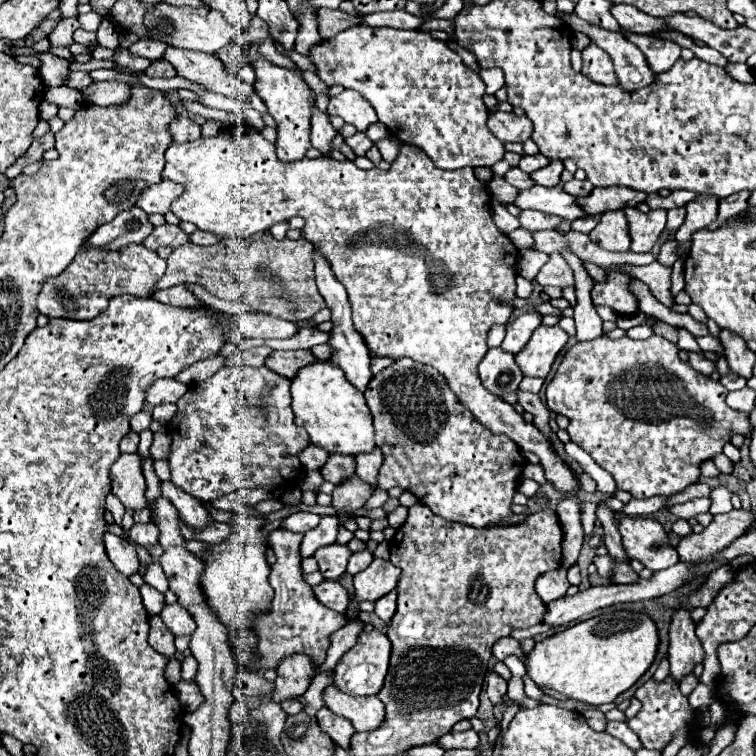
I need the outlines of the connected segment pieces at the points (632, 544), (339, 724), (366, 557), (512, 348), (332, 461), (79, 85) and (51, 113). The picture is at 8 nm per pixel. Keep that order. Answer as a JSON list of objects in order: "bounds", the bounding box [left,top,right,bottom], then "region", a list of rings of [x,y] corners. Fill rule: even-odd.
[{"bounds":[618,514,678,572],"region":[[[620,514],[618,530],[626,556],[642,562],[646,568],[660,572],[678,562],[678,552],[670,546],[664,528],[654,518],[632,518]]]},{"bounds":[316,706,354,750],"region":[[[322,706],[322,708],[318,710],[318,716],[316,716],[316,718],[318,718],[318,726],[320,726],[336,744],[340,744],[342,748],[348,750],[348,740],[350,740],[352,734],[354,734],[354,728],[352,728],[350,720],[334,714],[334,712],[328,710],[326,706]]]},{"bounds":[348,550,374,576],"region":[[[368,550],[354,552],[354,554],[352,554],[352,558],[350,558],[350,562],[348,562],[348,572],[354,576],[354,574],[358,574],[360,570],[368,568],[372,560],[374,560],[374,556],[372,556]]]},{"bounds":[500,312,542,354],"region":[[[534,312],[520,314],[516,320],[512,320],[506,326],[506,336],[504,336],[500,348],[504,352],[510,352],[510,354],[520,352],[526,346],[526,342],[530,340],[532,332],[540,326],[540,320],[542,320],[542,316],[534,314]]]},{"bounds":[320,456,356,486],"region":[[[330,456],[328,464],[324,464],[324,468],[320,472],[322,472],[324,480],[338,486],[344,480],[348,480],[350,476],[354,476],[354,468],[356,468],[354,458],[350,458],[350,456]]]},{"bounds":[66,72,94,90],"region":[[[72,72],[72,78],[66,80],[66,86],[76,90],[86,90],[90,84],[94,84],[90,72]]]},{"bounds":[40,100,58,120],"region":[[[42,100],[42,104],[40,104],[40,120],[52,120],[52,118],[56,118],[58,116],[58,104],[54,104],[54,102],[48,102],[48,100]]]}]

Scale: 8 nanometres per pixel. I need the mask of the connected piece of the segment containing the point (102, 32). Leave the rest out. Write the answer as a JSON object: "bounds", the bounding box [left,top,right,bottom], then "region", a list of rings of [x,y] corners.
{"bounds":[98,18,118,48],"region":[[[102,18],[98,28],[98,44],[104,48],[118,48],[118,26],[110,18]]]}

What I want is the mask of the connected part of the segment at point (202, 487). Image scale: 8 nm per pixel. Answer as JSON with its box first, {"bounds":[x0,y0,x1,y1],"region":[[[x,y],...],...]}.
{"bounds":[168,366,312,502],"region":[[[222,366],[214,376],[190,388],[186,396],[176,402],[178,412],[168,422],[172,438],[172,452],[168,458],[172,482],[188,494],[204,502],[212,502],[240,488],[280,488],[286,480],[296,478],[302,472],[298,454],[312,442],[308,432],[294,424],[290,384],[292,382],[288,378],[264,366]]]}

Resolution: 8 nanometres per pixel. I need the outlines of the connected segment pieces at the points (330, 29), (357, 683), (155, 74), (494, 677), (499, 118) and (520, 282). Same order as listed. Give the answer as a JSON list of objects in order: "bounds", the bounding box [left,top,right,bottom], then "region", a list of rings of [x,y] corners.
[{"bounds":[316,8,360,38],"region":[[[320,8],[316,10],[316,22],[318,22],[318,34],[322,38],[332,38],[344,28],[360,24],[360,16],[350,16],[342,10],[332,10],[332,8]]]},{"bounds":[334,630,390,696],"region":[[[378,630],[362,632],[356,646],[352,646],[336,664],[334,668],[334,684],[338,690],[352,694],[352,696],[372,696],[378,694],[384,686],[384,678],[388,674],[388,660],[390,660],[390,640]]]},{"bounds":[144,60,176,78],"region":[[[154,60],[150,64],[150,68],[144,70],[144,74],[150,76],[150,78],[174,78],[176,76],[176,70],[166,60]]]},{"bounds":[486,672,508,704],"region":[[[490,672],[486,684],[488,684],[488,686],[486,686],[486,692],[488,692],[488,698],[492,700],[492,704],[502,704],[502,702],[504,702],[506,688],[508,688],[506,680],[504,680],[500,674]]]},{"bounds":[486,112,532,142],"region":[[[492,112],[486,124],[500,142],[526,142],[532,134],[532,122],[514,112]]]},{"bounds":[516,275,533,298],"region":[[[521,275],[516,276],[516,295],[519,298],[528,298],[533,290],[533,281],[523,278]]]}]

